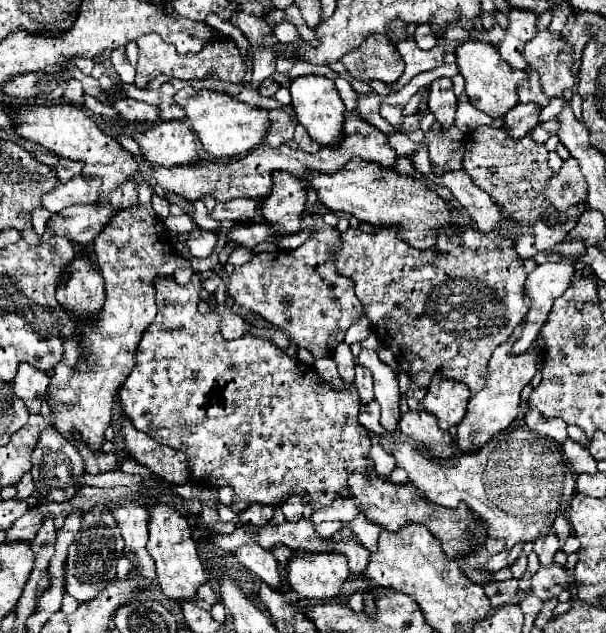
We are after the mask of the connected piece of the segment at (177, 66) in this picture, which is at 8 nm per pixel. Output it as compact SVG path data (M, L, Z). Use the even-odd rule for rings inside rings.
M148 33L142 35L138 41L138 65L136 65L136 85L140 89L148 87L148 83L158 77L158 75L168 75L168 77L176 77L182 81L192 81L192 79L220 79L220 81L230 81L230 83L240 83L244 79L246 73L246 61L240 55L240 49L236 47L236 43L232 39L226 37L216 37L212 41L208 41L198 53L184 53L180 55L176 51L174 45L168 45L162 41L162 37L158 37L158 33Z

